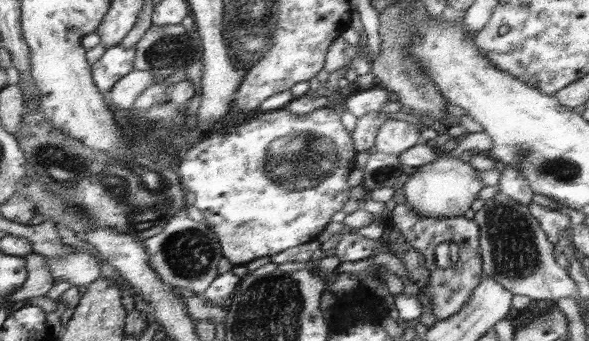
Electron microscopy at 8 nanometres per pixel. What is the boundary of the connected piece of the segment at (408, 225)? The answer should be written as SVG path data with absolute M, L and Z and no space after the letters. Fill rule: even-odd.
M406 176L394 186L393 200L396 208L390 212L388 223L404 237L404 240L418 250L426 260L424 264L430 272L428 285L422 287L418 293L418 300L422 306L430 306L432 314L437 321L454 317L461 313L466 304L468 304L473 290L480 284L482 274L484 273L484 257L481 255L481 228L470 215L458 216L444 219L432 219L420 215L410 208L405 202L403 193L403 183L407 180ZM443 242L456 243L460 250L458 252L459 260L448 268L441 268L435 264L435 249Z

